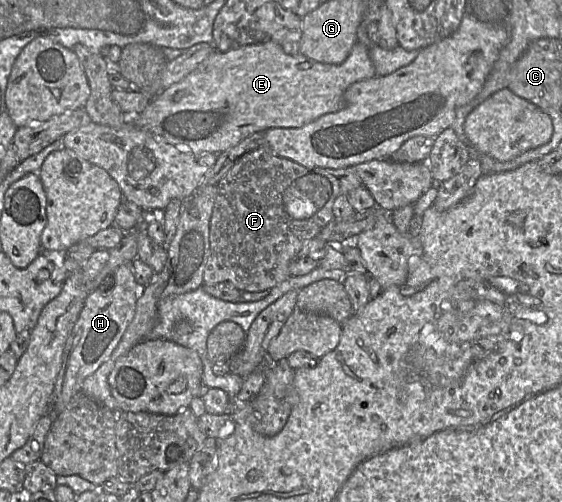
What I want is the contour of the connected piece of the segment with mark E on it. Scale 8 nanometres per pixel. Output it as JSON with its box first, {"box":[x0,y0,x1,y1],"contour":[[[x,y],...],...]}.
{"box":[132,41,376,154],"contour":[[[273,41],[246,45],[227,52],[219,52],[215,50],[204,61],[202,61],[192,73],[152,98],[149,105],[139,115],[135,116],[132,121],[134,121],[141,129],[146,130],[161,138],[165,142],[179,148],[190,150],[193,153],[210,152],[220,154],[235,147],[243,139],[249,137],[255,132],[266,131],[271,128],[300,128],[320,118],[326,113],[335,112],[343,108],[346,105],[344,94],[350,85],[357,81],[376,76],[375,67],[370,58],[369,51],[370,48],[357,41],[353,45],[345,61],[340,64],[328,64],[311,60],[300,53],[297,55],[289,55],[279,44]]]}

